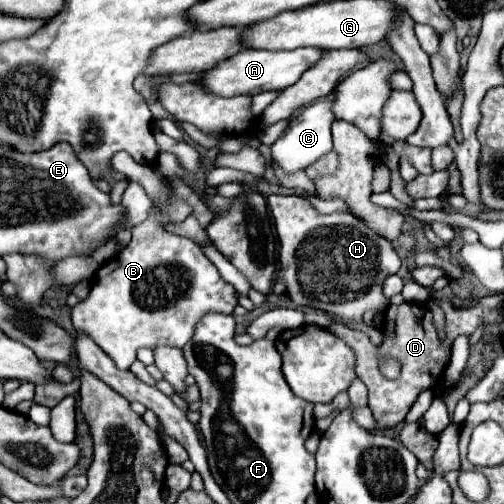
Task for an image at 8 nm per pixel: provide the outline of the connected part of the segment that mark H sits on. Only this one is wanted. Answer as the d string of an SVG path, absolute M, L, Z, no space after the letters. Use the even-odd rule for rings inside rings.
M271 194L267 202L279 236L279 278L285 280L295 304L325 310L343 324L365 322L363 314L367 310L377 314L389 306L389 298L383 294L383 282L387 276L397 274L403 264L389 240L369 230L353 214L319 214L301 196Z

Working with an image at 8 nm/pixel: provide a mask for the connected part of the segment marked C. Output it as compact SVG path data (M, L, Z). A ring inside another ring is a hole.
M317 100L317 102L301 108L299 114L289 122L287 130L271 146L273 162L279 164L287 172L295 172L295 170L307 168L309 164L317 162L321 156L325 156L333 148L333 142L331 142L331 124L333 122L335 122L333 100Z

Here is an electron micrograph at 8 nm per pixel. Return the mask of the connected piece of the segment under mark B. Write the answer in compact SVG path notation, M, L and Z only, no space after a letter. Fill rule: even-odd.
M155 206L145 222L131 229L132 238L129 246L99 268L97 280L87 300L79 302L71 310L75 330L89 334L101 346L101 350L115 362L119 370L131 368L131 364L137 360L139 348L155 348L161 344L183 348L183 344L189 342L189 336L193 336L197 320L205 312L233 312L233 308L237 306L235 288L219 276L215 264L203 254L201 246L195 244L191 238L165 232L159 225L157 214L159 208ZM166 290L169 290L169 300L165 296L165 300L161 300L159 304L143 304L143 300L151 296L164 296Z

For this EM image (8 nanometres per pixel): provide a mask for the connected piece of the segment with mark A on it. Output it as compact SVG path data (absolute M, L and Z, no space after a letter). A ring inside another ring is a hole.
M295 48L295 50L243 50L237 56L221 62L221 66L209 70L203 80L211 92L217 96L239 96L239 94L261 94L265 90L283 90L295 84L307 68L311 68L325 50L321 48Z

